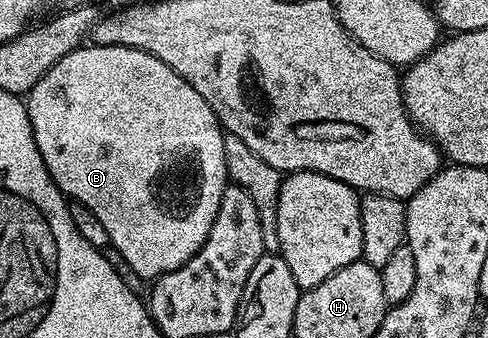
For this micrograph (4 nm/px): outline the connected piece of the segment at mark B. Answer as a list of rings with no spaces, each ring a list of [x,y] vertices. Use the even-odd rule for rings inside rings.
[[[81,45],[66,53],[58,65],[42,76],[38,85],[28,92],[26,106],[38,153],[42,153],[50,177],[65,197],[80,202],[102,221],[103,228],[109,233],[111,250],[122,253],[126,265],[130,265],[141,279],[155,281],[186,265],[186,261],[202,249],[212,226],[204,225],[200,217],[177,221],[169,221],[165,216],[156,217],[156,210],[150,204],[151,178],[158,176],[167,158],[191,151],[210,157],[208,145],[214,145],[212,133],[225,133],[202,93],[178,77],[170,65],[138,49]]]

